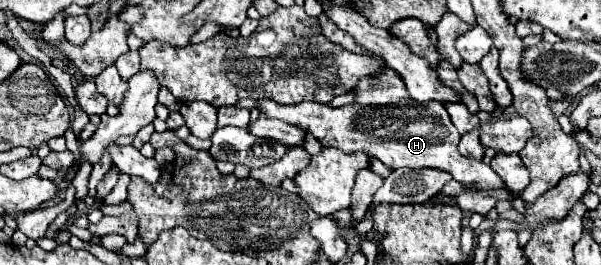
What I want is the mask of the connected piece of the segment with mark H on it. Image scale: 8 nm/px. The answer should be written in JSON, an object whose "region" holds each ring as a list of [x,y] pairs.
{"region":[[[263,99],[259,109],[273,119],[291,125],[305,125],[309,133],[323,145],[333,145],[345,153],[365,151],[367,155],[377,157],[391,169],[433,167],[451,173],[453,179],[463,185],[475,183],[479,189],[503,189],[501,179],[489,165],[485,165],[483,161],[467,159],[457,151],[459,133],[451,123],[445,105],[437,105],[437,101],[429,101],[425,105],[417,105],[415,101],[401,101],[401,105],[373,109],[361,109],[359,105],[331,109],[329,105],[321,103],[301,103],[291,107]]]}

